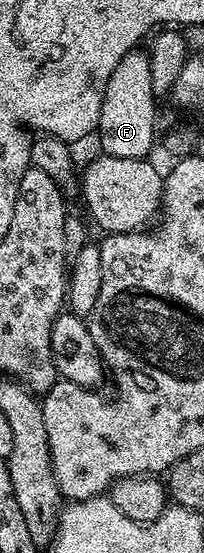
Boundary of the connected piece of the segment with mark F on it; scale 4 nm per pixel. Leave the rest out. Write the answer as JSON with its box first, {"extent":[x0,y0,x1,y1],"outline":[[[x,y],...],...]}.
{"extent":[98,51,158,159],"outline":[[[133,51],[127,53],[114,67],[114,75],[110,75],[110,83],[106,83],[106,95],[102,95],[102,115],[100,116],[100,127],[98,138],[105,154],[109,157],[118,159],[138,159],[147,158],[148,152],[152,149],[152,144],[157,144],[158,133],[156,137],[156,105],[158,99],[154,95],[154,87],[150,83],[150,59],[147,52]]]}

